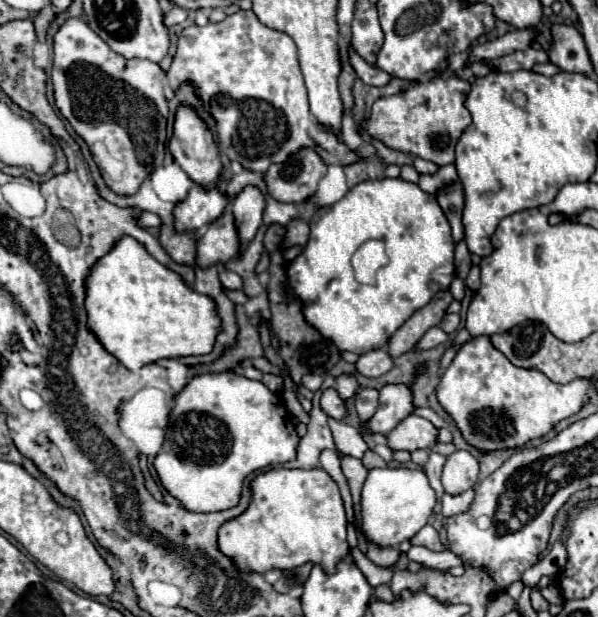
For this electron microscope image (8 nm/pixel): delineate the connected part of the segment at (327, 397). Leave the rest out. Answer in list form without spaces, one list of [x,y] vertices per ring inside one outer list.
[[[325,389],[325,391],[323,391],[321,409],[323,409],[329,417],[333,417],[333,419],[337,419],[337,421],[343,421],[343,419],[347,417],[347,405],[345,405],[345,401],[339,397],[339,393],[337,393],[335,389]]]

